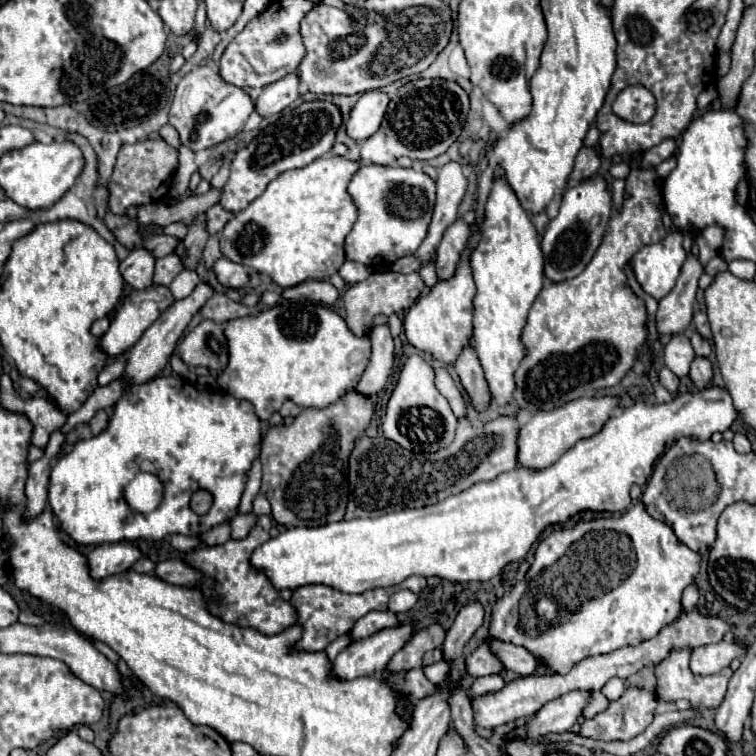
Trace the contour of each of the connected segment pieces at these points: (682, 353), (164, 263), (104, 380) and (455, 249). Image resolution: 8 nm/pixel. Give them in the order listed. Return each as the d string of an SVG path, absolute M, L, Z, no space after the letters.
M673 335L671 341L663 349L663 361L665 365L681 379L689 375L689 365L695 359L695 351L691 347L691 341L685 335Z
M173 253L167 257L157 259L155 263L155 277L153 283L161 283L161 285L169 285L179 273L183 271L183 261Z
M116 360L106 365L98 374L97 381L100 386L105 386L122 376L125 370L125 363L122 360Z
M457 217L445 231L439 249L437 249L437 277L449 279L455 271L455 265L459 261L459 253L465 247L465 241L469 237L469 223L461 217Z

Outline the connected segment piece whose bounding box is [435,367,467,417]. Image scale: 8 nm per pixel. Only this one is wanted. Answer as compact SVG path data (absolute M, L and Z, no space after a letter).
M443 367L435 369L435 387L437 387L437 389L439 389L439 393L449 401L449 405L451 405L451 409L453 409L453 413L455 413L457 417L465 415L467 401L465 401L463 393L455 387L455 383L453 383L451 375L449 375Z

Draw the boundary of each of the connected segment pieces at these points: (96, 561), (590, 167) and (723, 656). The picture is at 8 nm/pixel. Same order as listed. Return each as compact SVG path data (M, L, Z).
M103 543L89 551L89 569L95 579L103 579L121 571L131 569L141 557L139 547L127 547L123 543Z
M581 147L575 157L575 169L569 177L569 185L575 185L587 177L593 177L599 169L599 151L597 147Z
M711 643L705 647L697 647L697 651L691 653L689 667L693 675L713 675L719 673L723 667L729 667L729 663L735 657L741 657L745 653L745 647L739 643Z

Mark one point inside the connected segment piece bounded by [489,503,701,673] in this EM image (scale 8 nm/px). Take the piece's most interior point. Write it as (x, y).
(613, 582)

